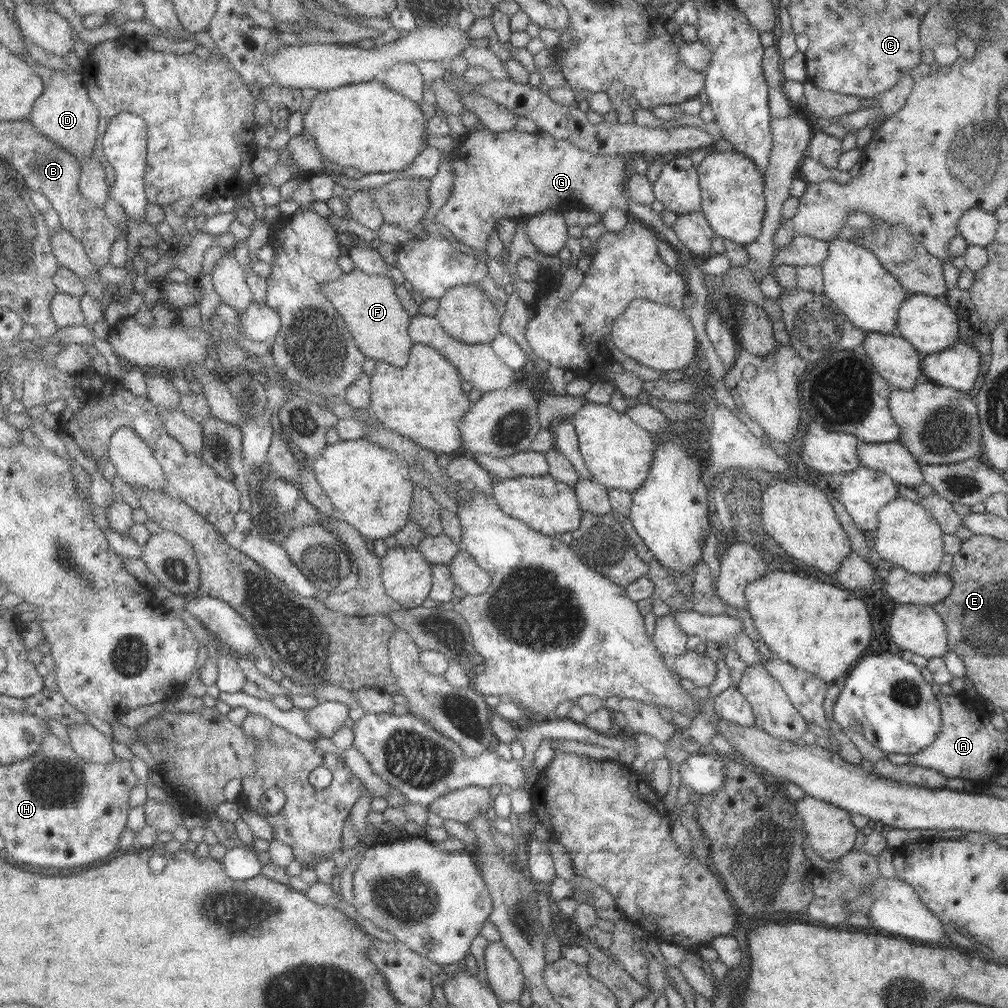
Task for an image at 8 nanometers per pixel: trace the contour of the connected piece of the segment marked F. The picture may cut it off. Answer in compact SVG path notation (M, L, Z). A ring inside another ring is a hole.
M355 267L340 280L328 282L323 293L345 316L360 349L370 359L385 361L396 367L406 368L412 357L415 342L411 336L413 316L404 308L396 291L398 286L388 276L374 276Z

